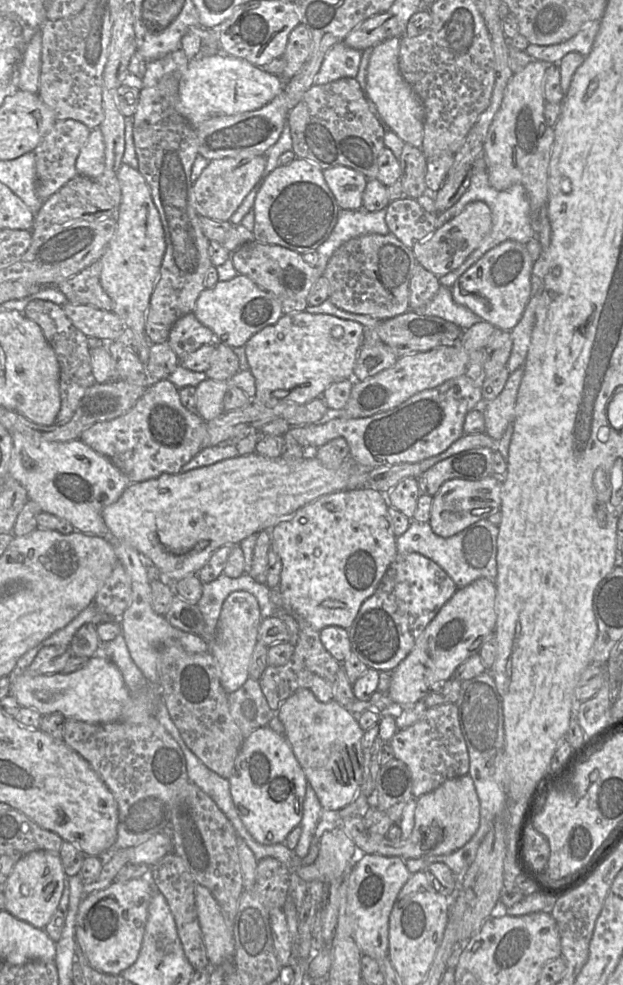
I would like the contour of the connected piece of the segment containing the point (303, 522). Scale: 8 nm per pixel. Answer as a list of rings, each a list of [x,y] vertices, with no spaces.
[[[371,488],[338,491],[338,492],[323,495],[323,496],[313,500],[312,502],[299,508],[292,516],[280,521],[279,523],[277,523],[276,525],[274,525],[272,527],[272,529],[270,531],[271,548],[279,555],[281,562],[282,562],[280,581],[278,584],[278,588],[279,588],[280,594],[282,596],[282,599],[285,601],[285,603],[288,603],[290,605],[291,610],[294,613],[296,613],[296,614],[300,615],[302,618],[304,618],[315,630],[320,631],[323,628],[328,627],[328,626],[338,626],[338,627],[342,627],[344,629],[348,629],[352,625],[353,621],[355,620],[362,603],[375,592],[375,590],[376,590],[378,584],[380,583],[382,577],[384,576],[385,572],[389,568],[390,564],[396,558],[396,556],[398,554],[397,547],[396,547],[396,536],[394,535],[394,532],[393,532],[392,520],[388,514],[388,507],[389,507],[389,503],[387,501],[386,495],[382,492],[373,490]]]

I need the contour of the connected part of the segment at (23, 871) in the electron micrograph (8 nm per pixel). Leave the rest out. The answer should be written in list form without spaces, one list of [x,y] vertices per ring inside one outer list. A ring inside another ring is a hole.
[[[36,850],[24,855],[14,865],[7,879],[3,891],[5,910],[19,920],[44,929],[58,910],[67,878],[58,852]]]

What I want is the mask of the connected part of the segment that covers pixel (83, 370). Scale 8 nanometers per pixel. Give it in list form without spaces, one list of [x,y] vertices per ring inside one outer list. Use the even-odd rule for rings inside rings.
[[[35,300],[28,303],[24,310],[27,318],[38,324],[45,339],[54,350],[59,366],[59,391],[61,407],[55,424],[64,425],[72,418],[80,400],[88,388],[96,382],[92,367],[88,337],[77,329],[65,315],[63,307],[45,300]]]

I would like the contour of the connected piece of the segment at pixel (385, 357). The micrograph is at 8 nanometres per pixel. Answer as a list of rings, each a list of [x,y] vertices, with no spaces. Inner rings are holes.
[[[383,343],[362,346],[353,369],[353,379],[362,381],[393,366],[398,357],[391,348]]]

